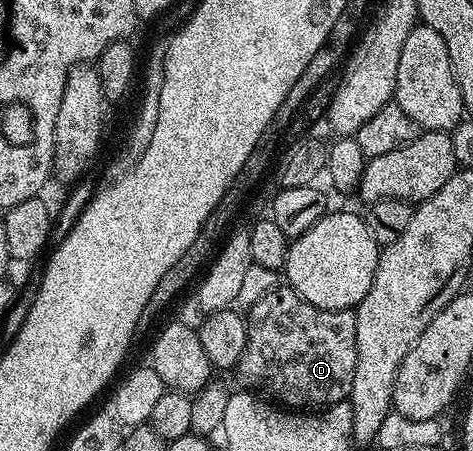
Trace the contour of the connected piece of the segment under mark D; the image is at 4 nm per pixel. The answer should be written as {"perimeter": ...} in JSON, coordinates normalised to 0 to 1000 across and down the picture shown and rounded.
{"perimeter":[[[584,639],[552,656],[552,665],[543,665],[543,674],[520,690],[518,703],[522,761],[501,809],[501,831],[522,854],[516,858],[607,905],[698,905],[740,885],[746,825],[755,825],[755,718],[748,685],[668,683],[626,643]]]}

